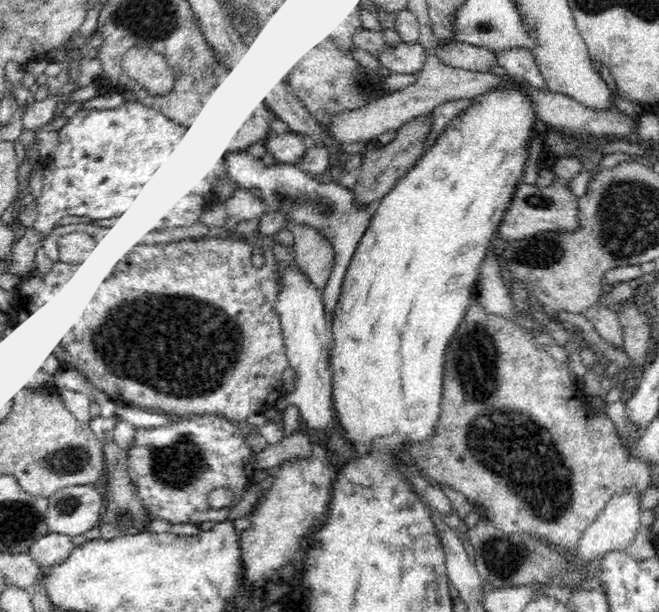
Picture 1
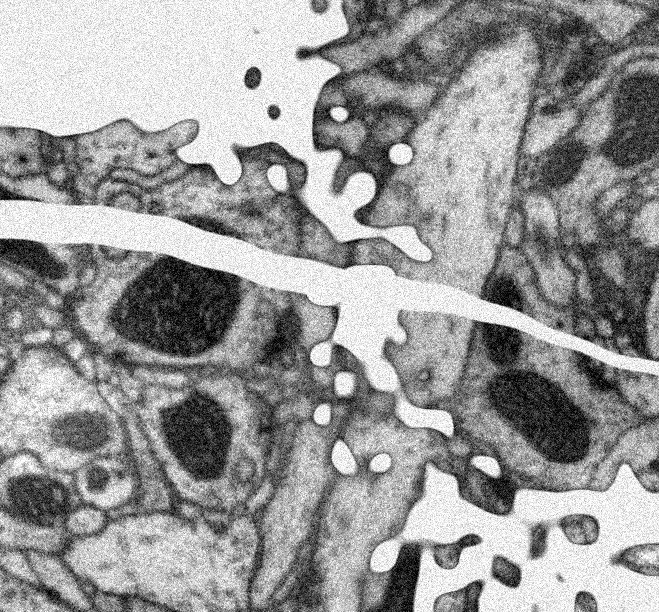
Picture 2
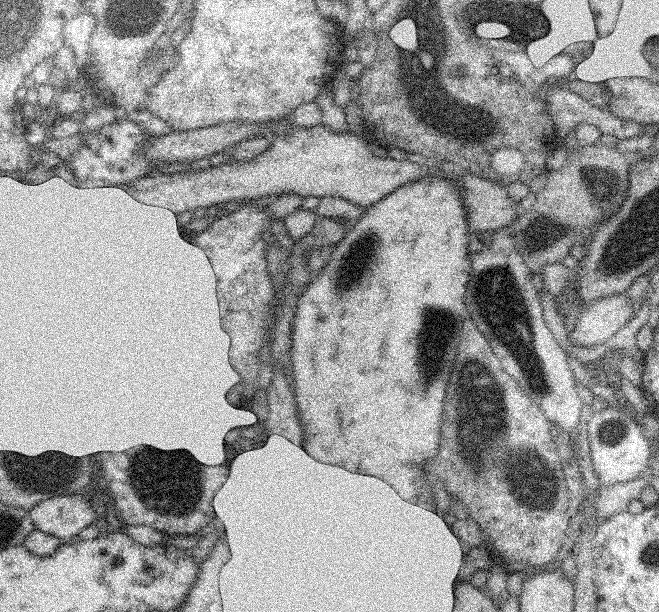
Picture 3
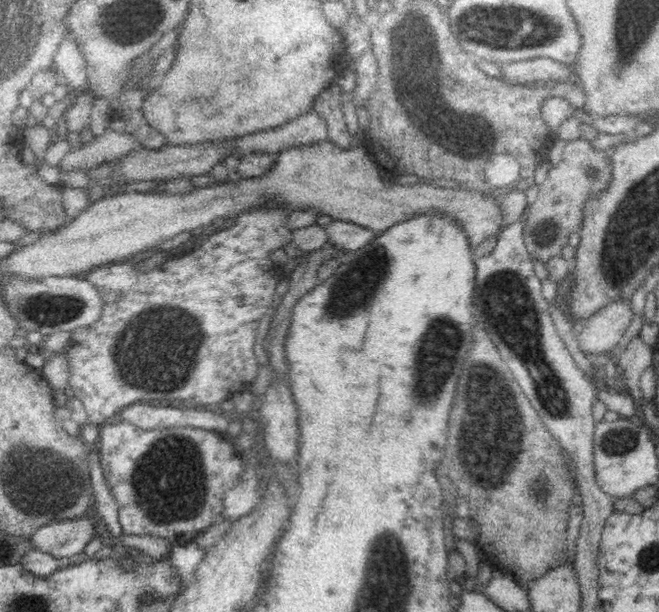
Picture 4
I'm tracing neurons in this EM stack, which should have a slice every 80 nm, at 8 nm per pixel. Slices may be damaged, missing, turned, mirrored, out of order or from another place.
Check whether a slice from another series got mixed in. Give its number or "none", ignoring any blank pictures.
none

